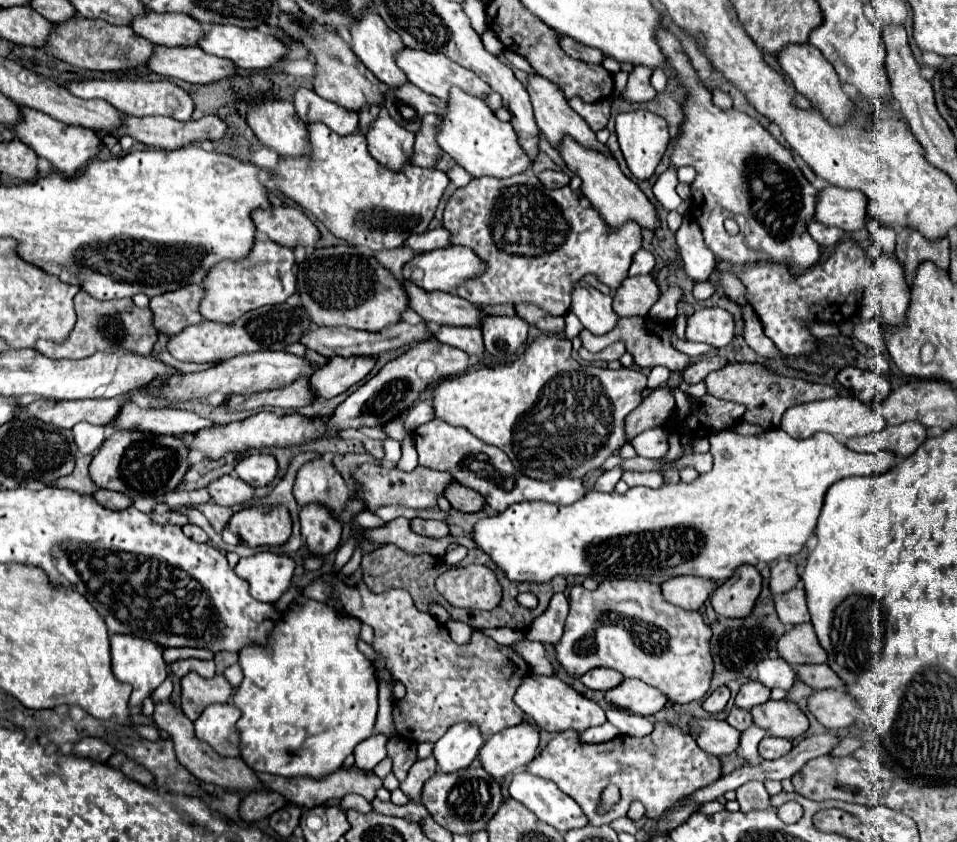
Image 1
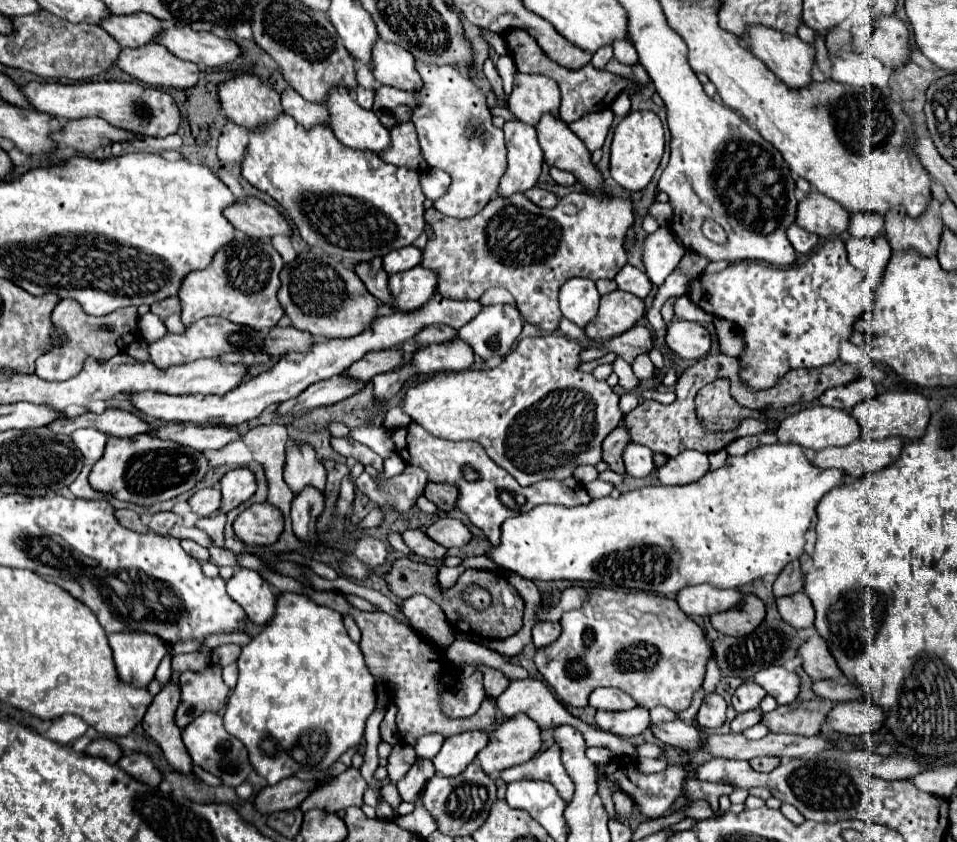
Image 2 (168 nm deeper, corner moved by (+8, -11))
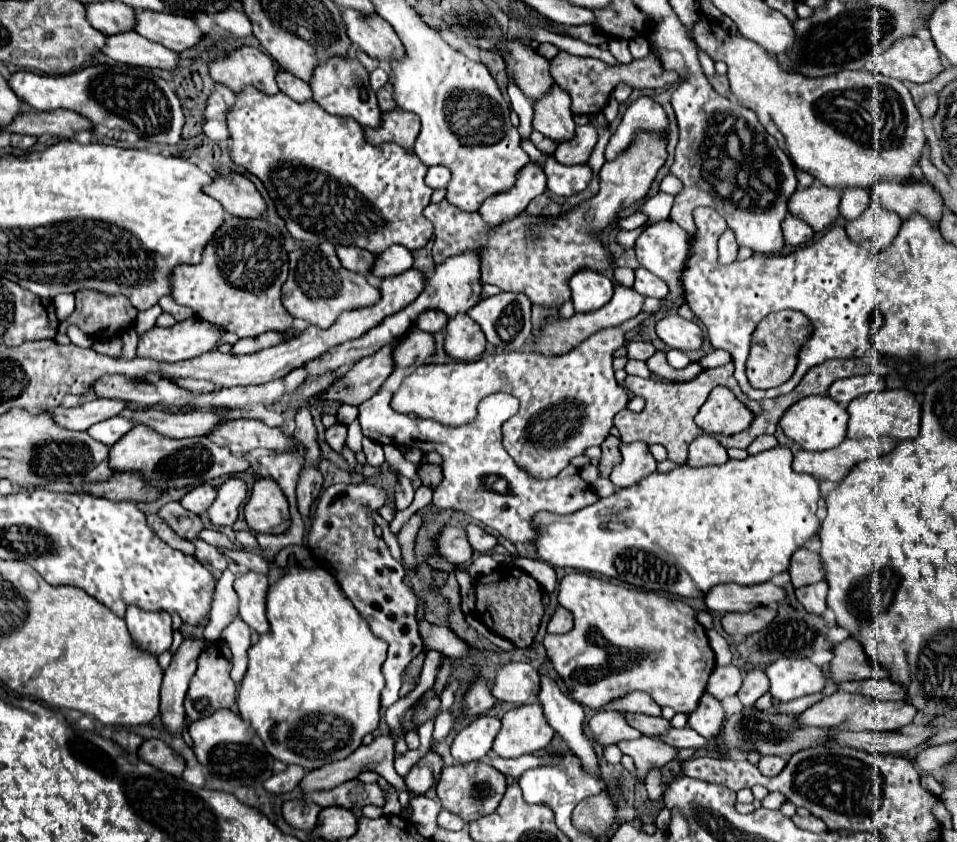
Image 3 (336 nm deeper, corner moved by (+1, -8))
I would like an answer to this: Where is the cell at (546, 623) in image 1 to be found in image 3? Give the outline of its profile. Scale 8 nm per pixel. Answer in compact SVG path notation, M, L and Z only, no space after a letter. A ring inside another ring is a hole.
M556 606L556 612L548 622L548 634L566 634L568 630L572 630L572 614L564 606Z

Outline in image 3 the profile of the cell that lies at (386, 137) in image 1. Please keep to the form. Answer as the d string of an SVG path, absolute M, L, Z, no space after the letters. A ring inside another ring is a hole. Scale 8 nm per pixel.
M334 56L328 62L318 64L308 84L312 88L312 98L326 112L338 116L350 116L362 126L372 126L372 128L380 126L380 108L376 102L376 92L370 88L368 72L356 56Z

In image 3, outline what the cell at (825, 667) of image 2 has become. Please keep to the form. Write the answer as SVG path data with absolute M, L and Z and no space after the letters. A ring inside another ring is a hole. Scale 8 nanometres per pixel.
M844 640L834 646L834 658L830 662L830 674L840 684L846 680L868 680L868 678L888 678L882 666L874 666L870 658L866 658L866 650L862 650L860 642Z

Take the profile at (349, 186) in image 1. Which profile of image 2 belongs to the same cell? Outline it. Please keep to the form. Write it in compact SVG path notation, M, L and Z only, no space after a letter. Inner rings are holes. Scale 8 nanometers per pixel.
M281 113L265 129L249 131L249 147L241 173L253 187L273 197L285 209L285 213L289 213L289 219L309 245L321 247L331 255L371 261L375 257L385 257L389 251L411 245L423 233L425 195L419 185L419 173L405 167L387 165L375 153L347 149L333 137L331 129L323 125L305 129L303 125L295 123L293 117Z

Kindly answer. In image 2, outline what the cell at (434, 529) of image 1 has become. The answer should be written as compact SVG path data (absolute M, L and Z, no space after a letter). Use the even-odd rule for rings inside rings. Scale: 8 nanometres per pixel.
M451 517L435 521L425 533L427 533L427 537L431 537L433 541L437 541L439 545L443 545L447 549L449 547L463 547L473 537L471 531L467 529L467 525L463 525L457 519L451 519Z

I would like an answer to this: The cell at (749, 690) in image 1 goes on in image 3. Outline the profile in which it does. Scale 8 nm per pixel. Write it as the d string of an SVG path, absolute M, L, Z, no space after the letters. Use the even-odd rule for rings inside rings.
M748 670L744 676L744 684L738 690L738 698L744 706L752 706L764 692L768 690L768 678L762 670Z

